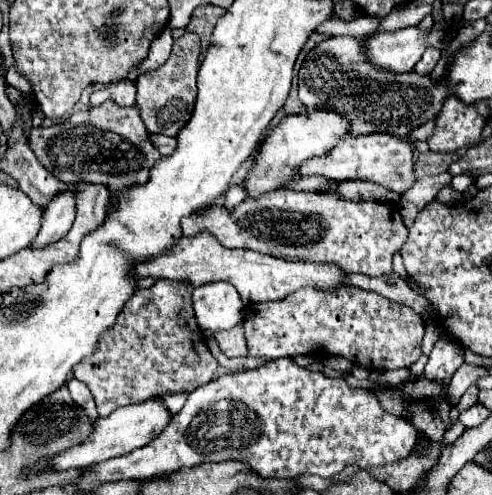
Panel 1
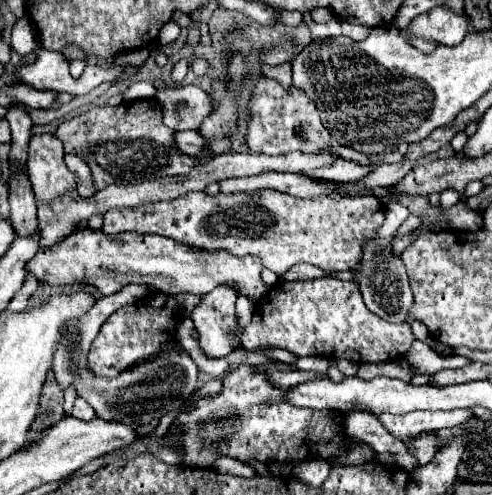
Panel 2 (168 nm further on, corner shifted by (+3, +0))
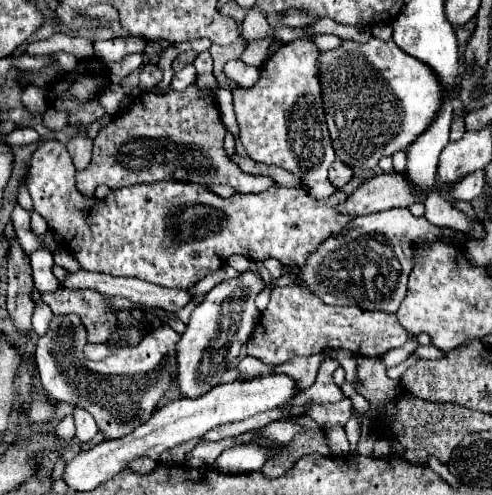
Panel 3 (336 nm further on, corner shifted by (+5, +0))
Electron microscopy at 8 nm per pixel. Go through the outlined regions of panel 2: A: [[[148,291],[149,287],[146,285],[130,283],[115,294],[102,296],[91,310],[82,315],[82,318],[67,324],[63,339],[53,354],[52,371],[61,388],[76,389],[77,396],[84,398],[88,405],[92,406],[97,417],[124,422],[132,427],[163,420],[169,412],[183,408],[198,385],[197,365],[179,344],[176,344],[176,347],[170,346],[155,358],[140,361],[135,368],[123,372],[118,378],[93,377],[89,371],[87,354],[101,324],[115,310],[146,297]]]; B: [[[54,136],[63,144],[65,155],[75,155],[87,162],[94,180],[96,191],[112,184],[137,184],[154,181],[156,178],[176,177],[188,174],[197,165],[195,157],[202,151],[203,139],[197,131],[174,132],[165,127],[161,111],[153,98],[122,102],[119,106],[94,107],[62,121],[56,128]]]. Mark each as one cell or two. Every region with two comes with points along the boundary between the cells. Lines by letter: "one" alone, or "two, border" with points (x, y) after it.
A: one
B: two, border (175, 132), (173, 134), (173, 144), (183, 153), (194, 157)

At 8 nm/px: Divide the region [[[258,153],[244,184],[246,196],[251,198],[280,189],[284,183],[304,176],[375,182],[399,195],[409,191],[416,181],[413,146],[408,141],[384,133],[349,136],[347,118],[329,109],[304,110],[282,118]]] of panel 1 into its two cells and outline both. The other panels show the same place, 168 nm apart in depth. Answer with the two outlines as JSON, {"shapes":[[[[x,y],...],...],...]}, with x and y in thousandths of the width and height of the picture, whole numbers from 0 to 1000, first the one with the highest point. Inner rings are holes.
{"shapes":[[[[669,220],[618,222],[610,230],[573,238],[567,253],[537,283],[514,339],[502,349],[496,372],[500,396],[520,400],[530,392],[569,382],[585,366],[608,362],[610,354],[602,349],[602,341],[610,335],[610,327],[638,313],[665,311],[703,273],[707,273],[705,238],[695,238]]],[[[762,269],[730,277],[703,273],[665,311],[638,313],[610,327],[602,349],[608,349],[610,358],[654,356],[685,366],[728,362],[762,368],[801,384],[805,392],[821,394],[846,366],[839,311],[839,295],[829,285],[795,271]]]]}

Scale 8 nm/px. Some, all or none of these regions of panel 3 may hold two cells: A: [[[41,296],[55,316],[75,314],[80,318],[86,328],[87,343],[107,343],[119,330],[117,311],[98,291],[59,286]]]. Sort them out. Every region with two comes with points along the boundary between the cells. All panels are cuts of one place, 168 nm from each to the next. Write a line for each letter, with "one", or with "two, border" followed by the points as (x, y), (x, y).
A: one

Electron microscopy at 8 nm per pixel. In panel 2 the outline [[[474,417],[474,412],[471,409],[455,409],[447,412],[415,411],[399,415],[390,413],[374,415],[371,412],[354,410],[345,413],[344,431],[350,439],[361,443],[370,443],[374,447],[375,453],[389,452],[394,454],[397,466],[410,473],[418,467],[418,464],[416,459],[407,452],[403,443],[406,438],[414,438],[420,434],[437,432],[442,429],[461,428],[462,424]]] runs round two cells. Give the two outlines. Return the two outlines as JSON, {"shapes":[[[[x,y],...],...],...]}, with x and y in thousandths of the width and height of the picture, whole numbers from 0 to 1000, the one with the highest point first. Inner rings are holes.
{"shapes":[[[[925,826],[909,832],[843,830],[811,838],[772,834],[766,838],[768,851],[789,875],[815,891],[870,873],[937,865],[939,857],[963,842],[957,826]]],[[[720,828],[701,834],[699,871],[711,887],[734,895],[752,895],[760,903],[762,915],[801,917],[807,941],[831,956],[850,943],[846,927],[827,913],[819,891],[791,877],[768,851],[766,838],[754,832]]]]}

